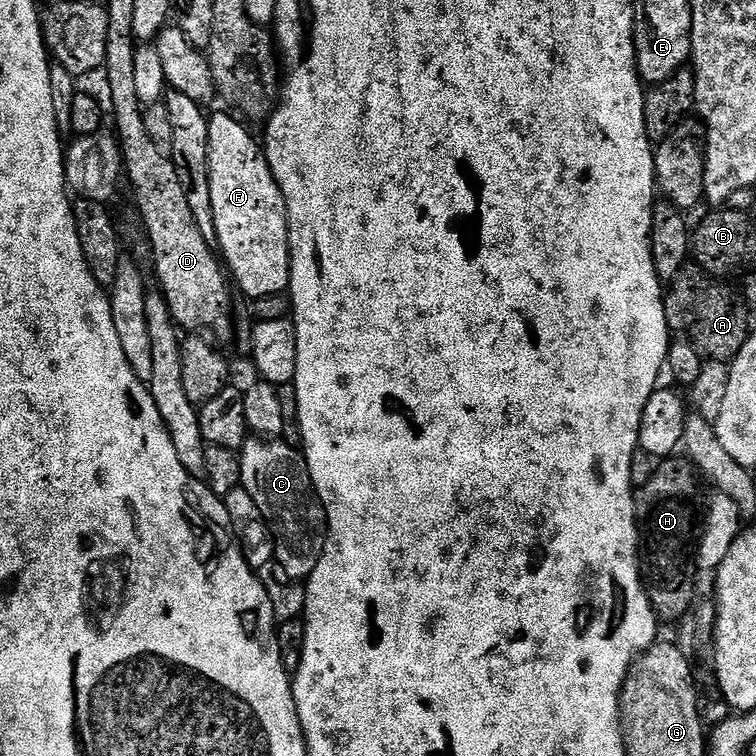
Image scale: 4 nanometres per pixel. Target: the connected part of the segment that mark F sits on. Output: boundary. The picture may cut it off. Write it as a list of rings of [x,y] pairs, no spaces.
[[[216,112],[211,113],[208,121],[213,218],[217,233],[232,232],[226,264],[238,288],[240,283],[241,290],[248,296],[272,296],[275,292],[283,293],[290,278],[292,250],[288,242],[288,205],[261,141],[255,140],[243,124],[245,121],[240,120],[235,120],[228,112]]]

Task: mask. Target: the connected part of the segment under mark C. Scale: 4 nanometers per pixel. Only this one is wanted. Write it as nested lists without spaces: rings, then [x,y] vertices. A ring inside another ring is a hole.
[[[249,438],[244,441],[244,447],[242,451],[239,453],[240,457],[240,483],[245,488],[248,488],[250,495],[254,498],[254,502],[257,503],[258,510],[261,511],[261,514],[267,518],[274,525],[274,535],[275,539],[278,541],[278,562],[280,560],[280,564],[284,567],[284,572],[289,581],[292,582],[304,582],[307,581],[308,577],[312,575],[312,571],[318,566],[318,562],[322,558],[322,554],[324,553],[324,547],[326,546],[326,542],[328,541],[328,519],[326,518],[326,514],[324,513],[324,507],[322,506],[322,502],[318,498],[318,494],[316,493],[316,487],[314,486],[314,482],[310,478],[310,470],[308,469],[308,463],[306,462],[306,458],[304,457],[303,451],[299,447],[296,448],[292,444],[287,444],[286,439],[284,438]]]

